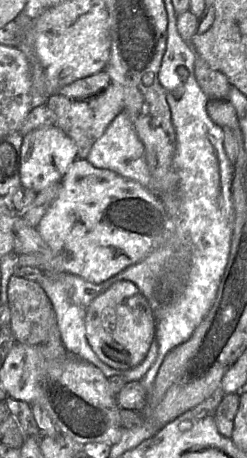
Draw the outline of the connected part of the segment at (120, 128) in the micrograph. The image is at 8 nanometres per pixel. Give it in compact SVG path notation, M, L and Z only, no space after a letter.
M122 110L114 118L102 136L93 144L86 160L96 168L112 171L141 184L145 188L152 187L152 179L146 163L144 146L125 110Z

